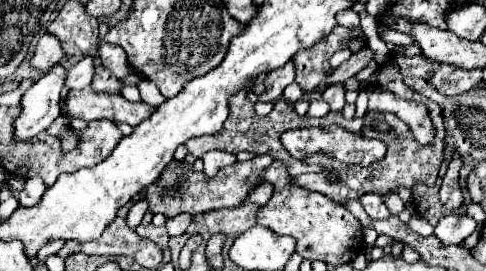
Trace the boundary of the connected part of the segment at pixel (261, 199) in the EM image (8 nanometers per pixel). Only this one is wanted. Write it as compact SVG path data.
M263 183L255 190L251 191L249 196L245 199L245 202L255 201L256 203L265 204L273 194L273 185L269 183Z

